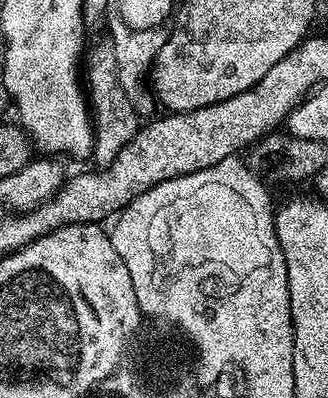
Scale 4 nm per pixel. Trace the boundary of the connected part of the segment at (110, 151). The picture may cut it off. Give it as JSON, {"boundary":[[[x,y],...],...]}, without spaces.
{"boundary":[[[103,38],[92,48],[90,45],[86,53],[85,92],[89,97],[89,111],[95,130],[93,160],[96,160],[96,165],[105,166],[113,162],[117,154],[121,154],[123,147],[138,134],[141,127],[140,114],[137,110],[133,110],[133,102],[129,102],[129,94],[125,94],[125,89],[121,87],[121,78],[117,78],[117,54],[113,54],[110,39]]]}

